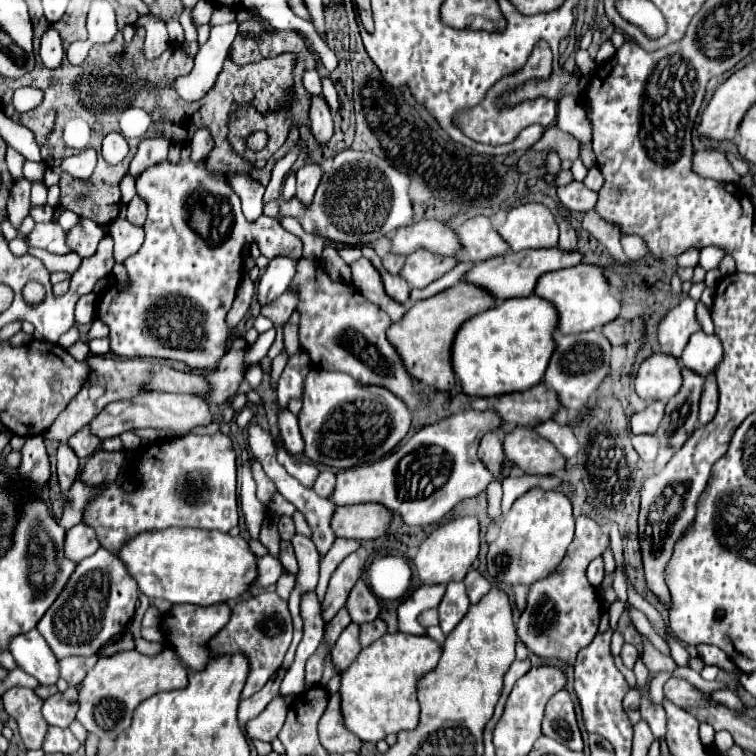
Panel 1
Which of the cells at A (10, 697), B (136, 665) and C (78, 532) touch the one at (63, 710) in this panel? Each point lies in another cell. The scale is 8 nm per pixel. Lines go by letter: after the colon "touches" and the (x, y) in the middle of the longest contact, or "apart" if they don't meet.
A: touches (43, 715)
B: touches (78, 703)
C: apart

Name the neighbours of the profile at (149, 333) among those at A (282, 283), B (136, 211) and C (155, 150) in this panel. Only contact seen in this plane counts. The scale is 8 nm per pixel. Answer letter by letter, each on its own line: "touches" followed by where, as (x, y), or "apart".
A: touches (283, 254)
B: touches (146, 207)
C: touches (148, 168)

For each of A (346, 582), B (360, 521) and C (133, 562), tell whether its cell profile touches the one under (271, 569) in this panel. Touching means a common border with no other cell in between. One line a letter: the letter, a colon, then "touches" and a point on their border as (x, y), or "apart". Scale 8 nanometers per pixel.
A: apart
B: apart
C: touches (256, 571)

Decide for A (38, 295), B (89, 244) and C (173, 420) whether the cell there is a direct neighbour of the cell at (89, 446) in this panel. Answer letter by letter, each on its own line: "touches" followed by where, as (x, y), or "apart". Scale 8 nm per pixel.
A: apart
B: apart
C: touches (93, 434)

